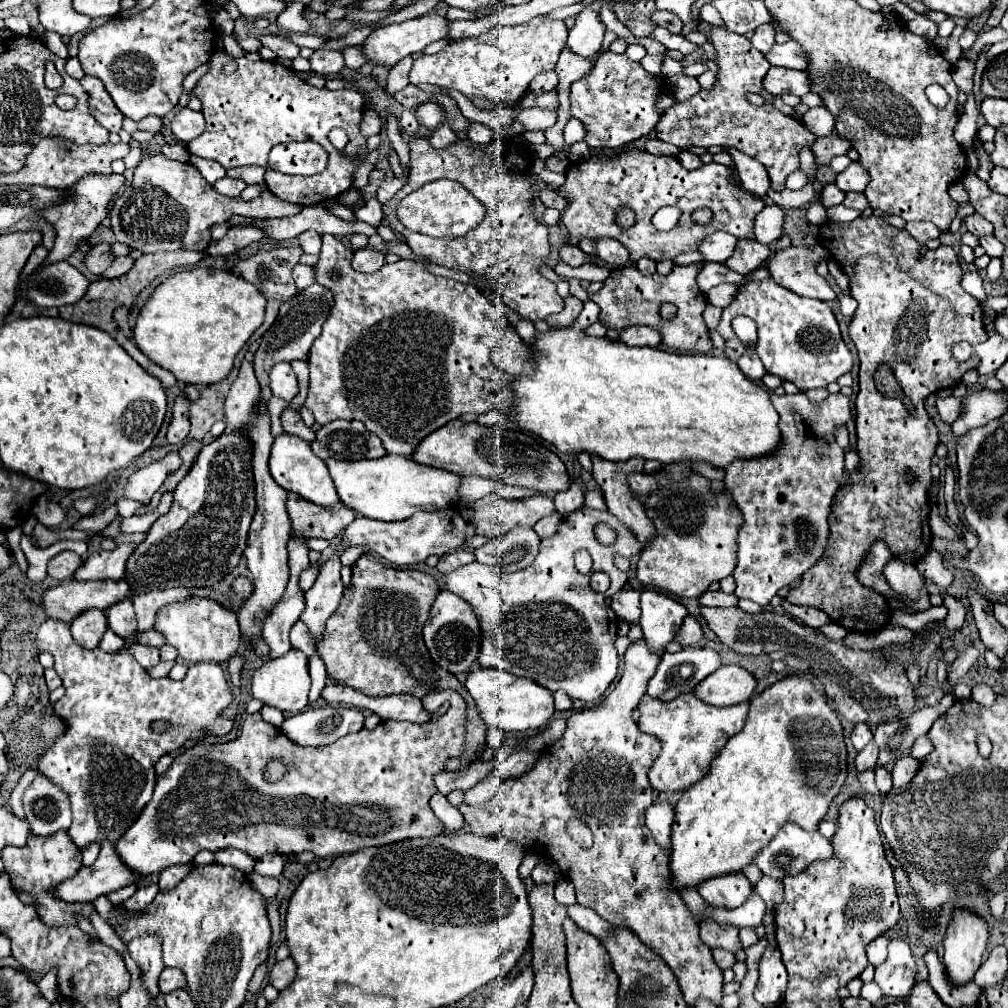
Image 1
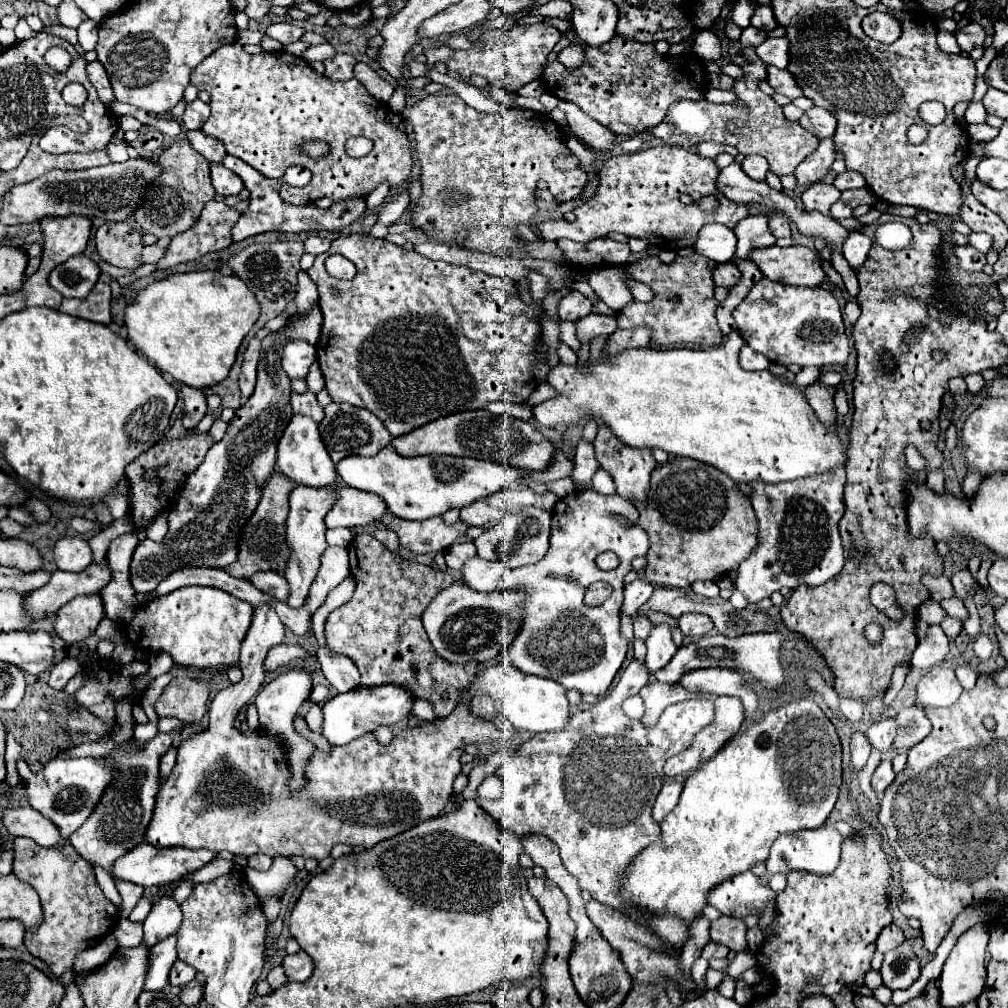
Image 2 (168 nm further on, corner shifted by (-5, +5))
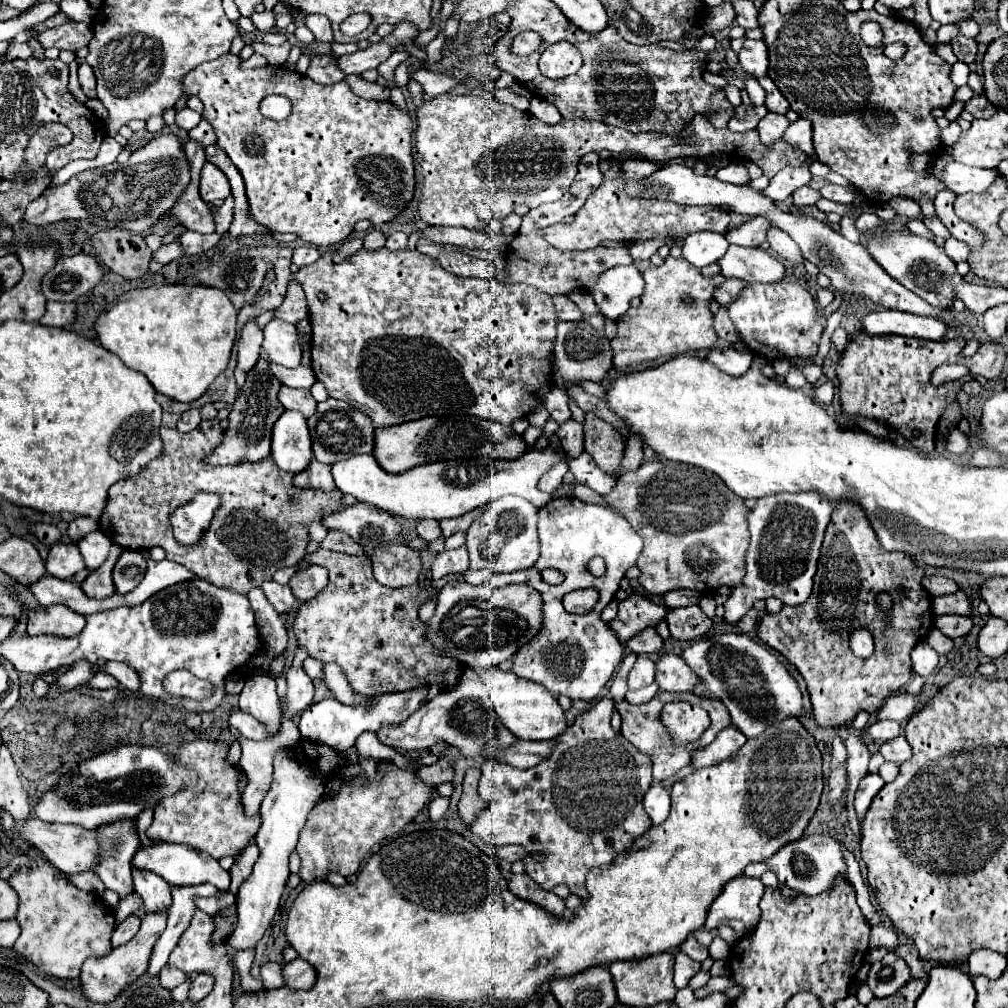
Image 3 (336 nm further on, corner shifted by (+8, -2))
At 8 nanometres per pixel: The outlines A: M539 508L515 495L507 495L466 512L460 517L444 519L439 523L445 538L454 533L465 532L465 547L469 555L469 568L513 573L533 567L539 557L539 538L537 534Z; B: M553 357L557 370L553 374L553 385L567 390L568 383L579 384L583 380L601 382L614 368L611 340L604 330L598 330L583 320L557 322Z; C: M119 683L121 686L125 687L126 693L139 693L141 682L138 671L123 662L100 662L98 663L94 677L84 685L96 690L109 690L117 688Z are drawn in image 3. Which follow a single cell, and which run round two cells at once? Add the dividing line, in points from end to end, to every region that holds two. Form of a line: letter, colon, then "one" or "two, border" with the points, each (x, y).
A: two, border (485, 506), (484, 510), (465, 532)
B: one
C: two, border (96, 671), (111, 674), (118, 684)

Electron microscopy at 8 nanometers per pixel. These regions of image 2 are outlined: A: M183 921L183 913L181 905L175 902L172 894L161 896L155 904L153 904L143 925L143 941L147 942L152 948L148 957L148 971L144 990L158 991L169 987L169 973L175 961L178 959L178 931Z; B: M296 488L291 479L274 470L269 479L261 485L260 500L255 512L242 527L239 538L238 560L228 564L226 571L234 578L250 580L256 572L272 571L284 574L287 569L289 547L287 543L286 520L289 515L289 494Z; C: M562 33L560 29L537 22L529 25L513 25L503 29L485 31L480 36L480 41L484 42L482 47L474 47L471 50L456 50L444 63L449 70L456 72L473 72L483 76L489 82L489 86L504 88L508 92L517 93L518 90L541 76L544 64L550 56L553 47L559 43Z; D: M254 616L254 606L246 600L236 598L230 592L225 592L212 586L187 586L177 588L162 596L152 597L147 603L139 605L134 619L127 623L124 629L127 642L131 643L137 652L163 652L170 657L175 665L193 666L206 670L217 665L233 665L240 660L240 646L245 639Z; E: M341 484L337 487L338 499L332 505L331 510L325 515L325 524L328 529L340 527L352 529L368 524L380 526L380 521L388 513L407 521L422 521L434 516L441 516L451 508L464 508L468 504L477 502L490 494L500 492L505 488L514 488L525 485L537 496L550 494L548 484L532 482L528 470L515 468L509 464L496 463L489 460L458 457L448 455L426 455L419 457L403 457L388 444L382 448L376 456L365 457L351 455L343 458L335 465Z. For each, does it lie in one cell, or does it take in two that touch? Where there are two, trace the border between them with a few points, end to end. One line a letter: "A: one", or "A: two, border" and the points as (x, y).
A: two, border (177, 933), (168, 935), (151, 946)
B: one
C: one
D: one
E: two, border (341, 484), (350, 485), (378, 495), (386, 504), (388, 512)

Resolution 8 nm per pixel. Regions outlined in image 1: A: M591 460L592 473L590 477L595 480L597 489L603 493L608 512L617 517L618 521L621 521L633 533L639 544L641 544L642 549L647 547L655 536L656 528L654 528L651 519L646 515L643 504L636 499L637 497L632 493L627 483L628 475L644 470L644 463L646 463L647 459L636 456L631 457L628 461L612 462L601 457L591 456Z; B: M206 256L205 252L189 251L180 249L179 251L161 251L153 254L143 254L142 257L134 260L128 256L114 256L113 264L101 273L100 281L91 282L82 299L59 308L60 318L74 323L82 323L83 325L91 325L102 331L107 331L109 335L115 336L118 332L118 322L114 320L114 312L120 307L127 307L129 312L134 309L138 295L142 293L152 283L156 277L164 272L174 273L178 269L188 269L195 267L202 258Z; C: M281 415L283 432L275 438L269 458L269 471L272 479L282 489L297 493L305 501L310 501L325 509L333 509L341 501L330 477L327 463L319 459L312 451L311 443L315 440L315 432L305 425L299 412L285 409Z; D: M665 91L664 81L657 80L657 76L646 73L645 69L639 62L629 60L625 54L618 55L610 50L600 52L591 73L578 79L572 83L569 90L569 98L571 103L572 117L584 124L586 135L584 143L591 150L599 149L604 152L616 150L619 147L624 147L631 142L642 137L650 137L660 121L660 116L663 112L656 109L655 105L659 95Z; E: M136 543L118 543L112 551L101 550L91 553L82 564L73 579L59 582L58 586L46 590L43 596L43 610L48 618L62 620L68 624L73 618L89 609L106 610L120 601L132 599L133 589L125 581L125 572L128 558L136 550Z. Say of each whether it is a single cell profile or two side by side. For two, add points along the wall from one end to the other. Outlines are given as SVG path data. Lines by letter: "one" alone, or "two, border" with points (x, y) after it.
A: one
B: two, border (135, 260), (124, 274), (106, 279)
C: two, border (283, 432), (298, 436), (310, 444)
D: one
E: two, border (73, 578), (78, 580), (124, 578)

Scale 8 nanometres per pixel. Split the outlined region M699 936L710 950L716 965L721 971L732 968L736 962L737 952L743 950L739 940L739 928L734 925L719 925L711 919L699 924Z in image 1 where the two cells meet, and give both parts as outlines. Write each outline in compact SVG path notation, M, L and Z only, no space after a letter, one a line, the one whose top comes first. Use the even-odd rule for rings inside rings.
M711 919L699 924L700 939L711 949L724 948L737 954L743 950L739 940L739 928L734 925L719 925Z
M715 948L711 950L714 961L716 962L716 965L720 967L721 971L732 968L732 966L739 961L737 954L731 953L730 951L727 951L727 949Z

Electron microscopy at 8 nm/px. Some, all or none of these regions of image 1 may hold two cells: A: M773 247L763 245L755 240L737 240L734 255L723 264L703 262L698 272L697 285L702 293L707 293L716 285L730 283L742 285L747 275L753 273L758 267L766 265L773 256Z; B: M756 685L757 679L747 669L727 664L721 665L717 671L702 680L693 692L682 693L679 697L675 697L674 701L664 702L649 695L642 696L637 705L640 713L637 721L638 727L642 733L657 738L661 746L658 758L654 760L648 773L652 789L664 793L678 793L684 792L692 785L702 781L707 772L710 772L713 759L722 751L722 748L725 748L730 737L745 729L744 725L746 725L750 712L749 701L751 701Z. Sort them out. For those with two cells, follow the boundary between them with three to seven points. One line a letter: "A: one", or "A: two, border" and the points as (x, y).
A: two, border (722, 264), (725, 264), (735, 272), (741, 273), (745, 277)
B: two, border (695, 691), (702, 700), (718, 706), (748, 702)

